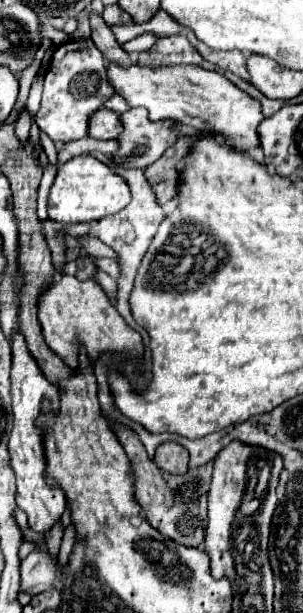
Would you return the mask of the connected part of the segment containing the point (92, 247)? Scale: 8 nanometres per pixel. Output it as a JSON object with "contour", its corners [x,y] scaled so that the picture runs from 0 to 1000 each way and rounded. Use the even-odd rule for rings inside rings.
{"contour":[[[271,385],[254,388],[267,403],[281,405],[290,416],[307,419],[353,419],[389,424],[386,414],[370,405],[340,398],[327,390],[294,385]]]}

